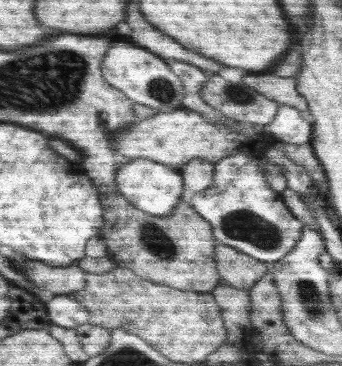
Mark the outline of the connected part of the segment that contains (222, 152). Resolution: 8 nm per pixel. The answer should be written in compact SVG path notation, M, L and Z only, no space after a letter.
M185 108L168 112L157 112L148 118L139 118L128 128L114 133L112 149L116 153L129 157L129 159L150 159L157 163L181 169L191 159L199 158L216 164L233 154L246 153L246 156L254 159L254 162L262 165L267 185L276 192L287 189L286 176L280 167L266 157L266 149L273 143L273 138L263 133L263 127L251 124L256 130L253 137L245 137L242 133L222 125L212 123L205 119L200 113Z

